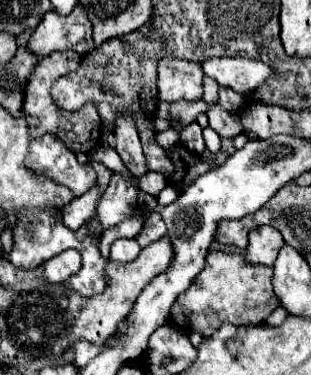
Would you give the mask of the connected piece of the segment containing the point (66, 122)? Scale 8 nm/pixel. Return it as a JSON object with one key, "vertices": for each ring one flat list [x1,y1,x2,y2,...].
{"vertices":[[75,51,51,53,45,59,41,59,39,67,35,67,35,71,29,75,25,91,23,91,23,115,27,119,31,139,43,137,45,133,53,133,65,143,65,147,71,153,85,153,85,151,91,153,101,141,101,119,99,119,95,107,93,105,85,105,81,111,63,113,61,109,57,109,57,105,53,105,51,93,49,93,51,91,51,83,57,81,61,75,67,75,69,71,77,69,79,61,81,61,81,57]]}

